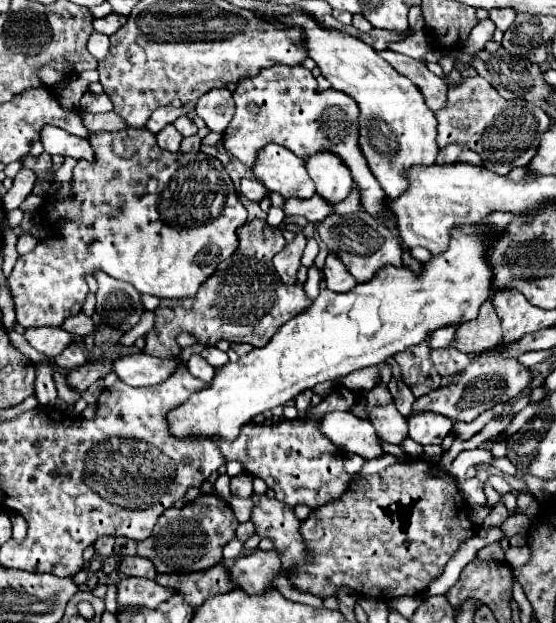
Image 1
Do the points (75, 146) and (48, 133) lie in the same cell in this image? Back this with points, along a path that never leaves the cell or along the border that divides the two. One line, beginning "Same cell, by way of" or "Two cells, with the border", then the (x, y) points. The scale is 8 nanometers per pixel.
Same cell, by way of (69, 146)

